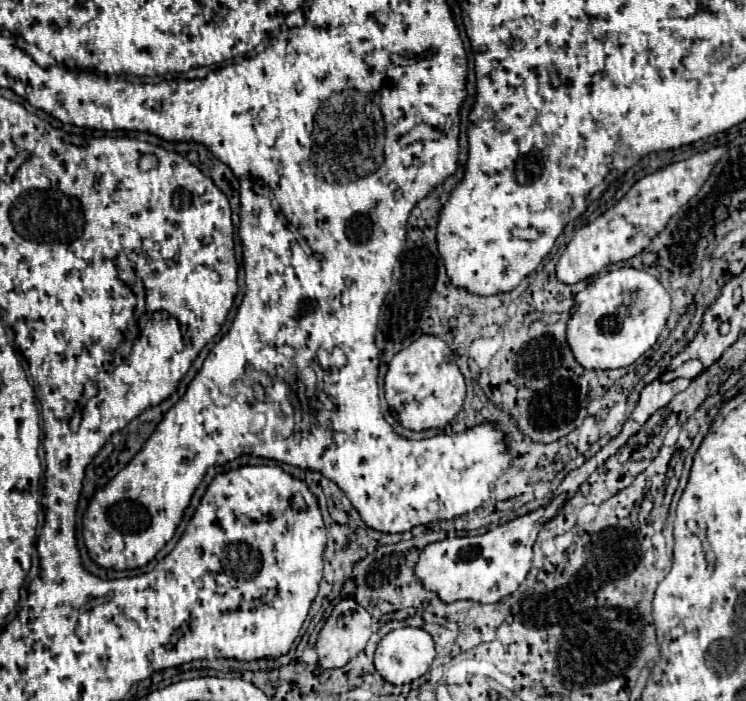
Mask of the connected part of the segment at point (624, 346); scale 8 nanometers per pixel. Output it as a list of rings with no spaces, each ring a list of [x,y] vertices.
[[[621,267],[597,275],[575,295],[575,307],[567,323],[567,343],[583,369],[627,367],[655,345],[669,313],[671,297],[653,275],[633,267]]]

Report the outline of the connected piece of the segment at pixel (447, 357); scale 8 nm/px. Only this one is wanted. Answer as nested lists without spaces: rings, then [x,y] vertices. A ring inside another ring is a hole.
[[[423,335],[399,351],[385,375],[385,399],[405,429],[425,431],[445,427],[461,411],[465,399],[465,381],[447,343],[439,337]]]

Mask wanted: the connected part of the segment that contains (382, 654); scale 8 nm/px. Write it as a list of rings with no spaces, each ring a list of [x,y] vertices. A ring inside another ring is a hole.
[[[401,627],[401,629],[387,633],[375,649],[375,669],[391,685],[413,683],[415,679],[419,679],[421,675],[429,671],[433,659],[435,659],[435,647],[433,647],[431,635],[415,627]]]

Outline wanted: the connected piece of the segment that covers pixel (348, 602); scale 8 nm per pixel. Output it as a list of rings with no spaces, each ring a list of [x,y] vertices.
[[[343,599],[335,605],[331,617],[323,625],[319,639],[317,639],[317,653],[319,653],[319,665],[323,669],[343,667],[349,659],[353,659],[357,653],[361,653],[371,637],[371,615],[357,605],[353,599]]]

